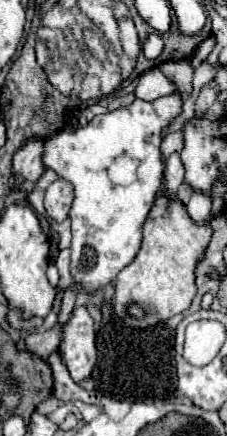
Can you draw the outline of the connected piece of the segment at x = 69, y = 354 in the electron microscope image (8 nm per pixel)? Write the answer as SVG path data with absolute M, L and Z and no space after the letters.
M84 306L76 308L74 316L64 326L64 340L60 352L74 382L82 382L92 374L92 368L96 364L96 344L92 318Z

